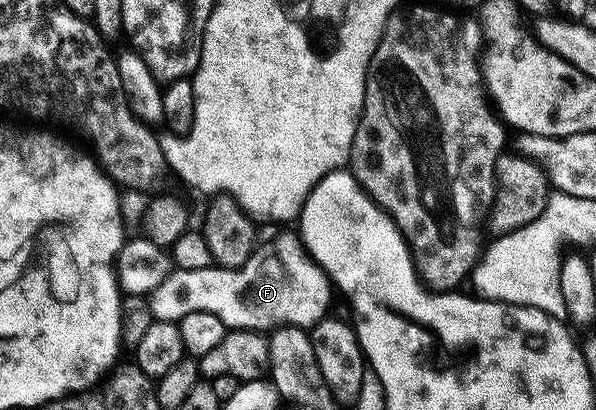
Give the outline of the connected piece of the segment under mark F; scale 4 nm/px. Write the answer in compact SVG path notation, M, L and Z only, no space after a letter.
M282 235L273 242L274 261L278 265L241 265L239 269L211 267L200 271L175 268L168 279L149 294L155 318L177 323L192 311L217 315L232 329L273 331L285 325L309 330L327 316L332 286L322 269L307 255L297 236Z

